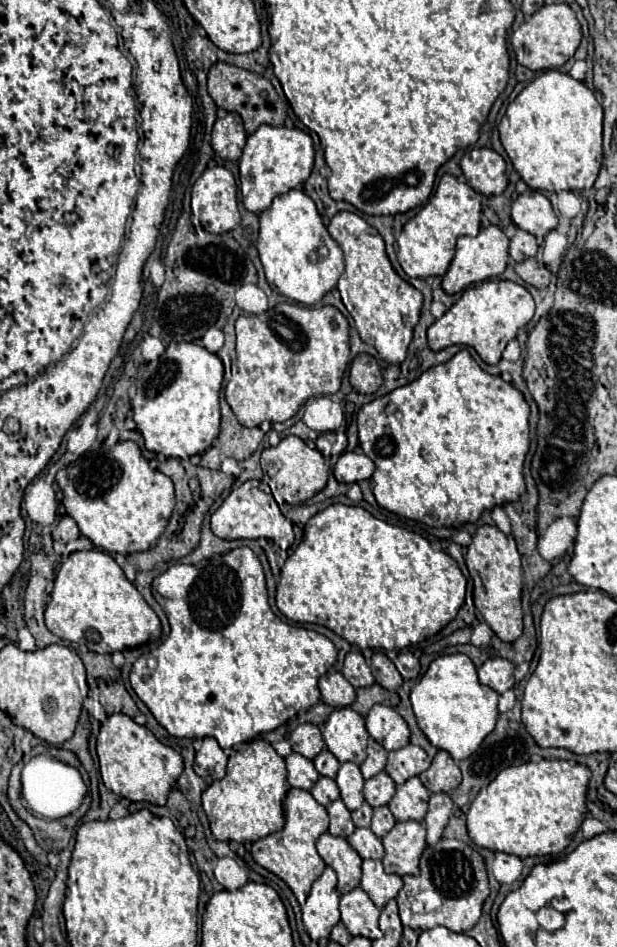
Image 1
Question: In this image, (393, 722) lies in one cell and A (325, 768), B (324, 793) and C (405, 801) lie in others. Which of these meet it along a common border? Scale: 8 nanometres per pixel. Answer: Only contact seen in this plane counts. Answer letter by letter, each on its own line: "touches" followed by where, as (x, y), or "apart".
A: apart
B: apart
C: apart

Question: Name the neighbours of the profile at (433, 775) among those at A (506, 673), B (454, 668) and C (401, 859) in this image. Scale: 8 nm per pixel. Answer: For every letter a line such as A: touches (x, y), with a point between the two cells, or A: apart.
A: apart
B: touches (449, 754)
C: apart

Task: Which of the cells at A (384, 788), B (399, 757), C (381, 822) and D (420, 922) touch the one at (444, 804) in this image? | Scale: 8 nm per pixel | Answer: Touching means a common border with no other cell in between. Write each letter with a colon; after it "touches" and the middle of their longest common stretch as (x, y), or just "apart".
A: apart
B: apart
C: apart
D: touches (435, 843)

